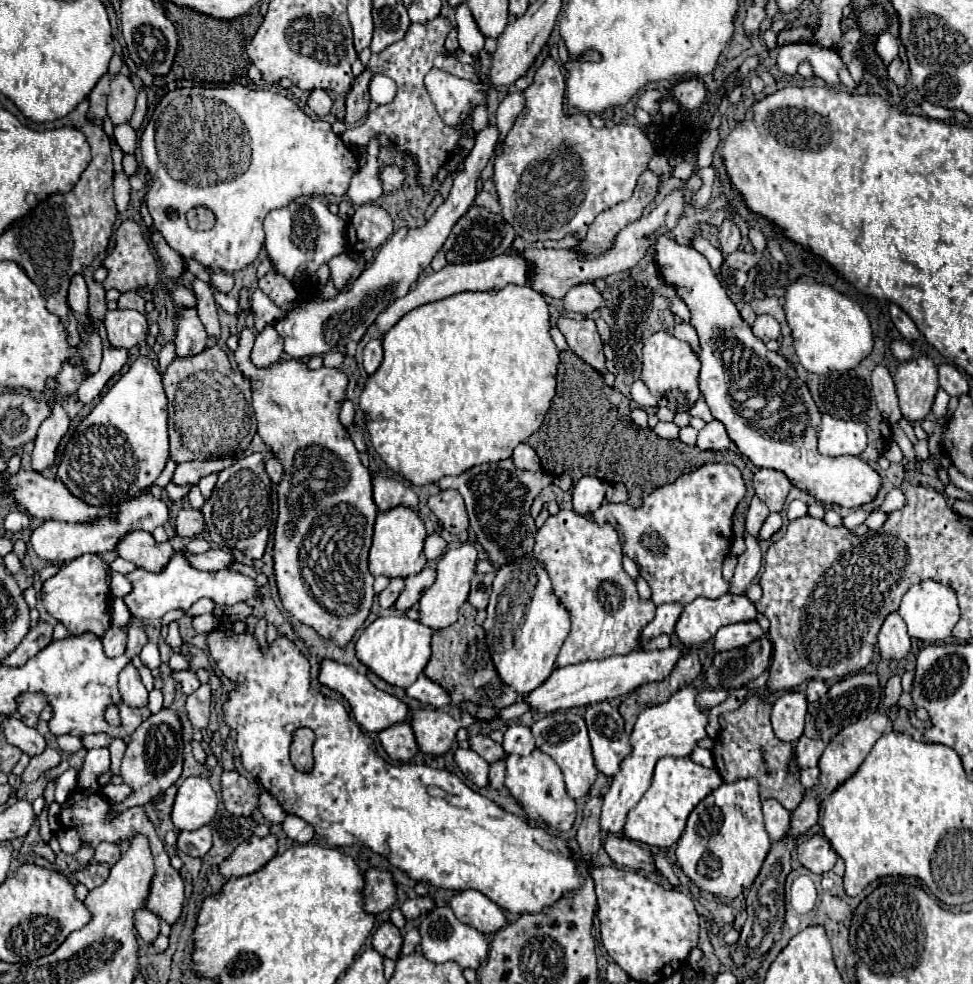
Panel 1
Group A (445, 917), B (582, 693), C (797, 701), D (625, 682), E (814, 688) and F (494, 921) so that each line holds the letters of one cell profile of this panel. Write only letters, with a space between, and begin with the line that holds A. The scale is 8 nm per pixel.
A
B D
C
E
F

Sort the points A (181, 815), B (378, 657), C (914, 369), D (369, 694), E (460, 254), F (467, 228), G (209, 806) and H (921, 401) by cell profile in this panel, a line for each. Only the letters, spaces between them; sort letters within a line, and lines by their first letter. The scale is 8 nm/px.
A G
B
C H
D
E F

